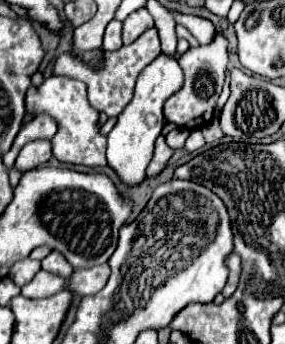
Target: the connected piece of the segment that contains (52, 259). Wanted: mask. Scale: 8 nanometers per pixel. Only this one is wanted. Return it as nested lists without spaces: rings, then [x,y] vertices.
[[[51,251],[43,259],[43,269],[49,273],[55,273],[55,275],[61,275],[63,279],[69,279],[69,273],[73,273],[73,267],[69,265],[69,261],[57,251]]]

